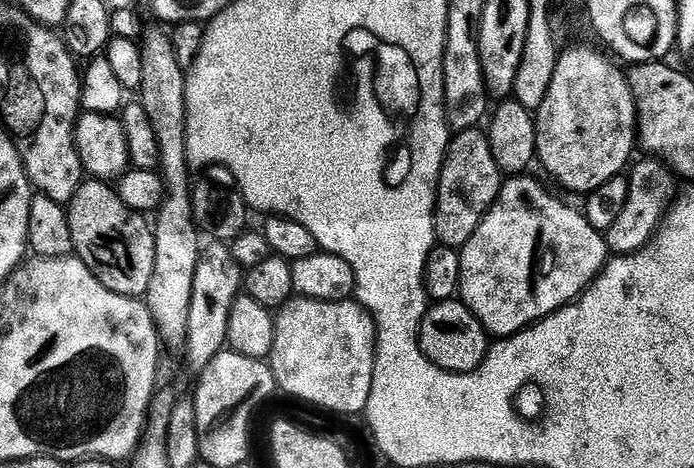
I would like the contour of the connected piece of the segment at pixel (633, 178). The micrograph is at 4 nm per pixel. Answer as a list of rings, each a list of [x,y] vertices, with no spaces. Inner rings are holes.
[[[644,158],[644,161],[634,168],[628,176],[626,206],[622,210],[622,215],[618,217],[618,222],[614,222],[614,226],[610,226],[610,230],[606,233],[609,253],[617,256],[628,256],[631,252],[642,250],[652,241],[678,192],[677,177],[664,161]]]

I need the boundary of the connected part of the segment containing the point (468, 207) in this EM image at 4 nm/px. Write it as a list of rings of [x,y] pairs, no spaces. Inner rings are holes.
[[[471,128],[455,133],[451,137],[448,154],[440,171],[440,181],[436,183],[436,238],[445,248],[463,248],[466,242],[478,230],[484,216],[495,204],[502,173],[490,154],[490,142],[487,131]]]

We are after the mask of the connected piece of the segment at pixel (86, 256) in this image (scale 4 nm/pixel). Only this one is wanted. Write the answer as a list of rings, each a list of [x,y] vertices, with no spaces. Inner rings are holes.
[[[85,179],[66,206],[73,253],[111,293],[136,299],[148,293],[154,274],[154,228],[149,217],[130,210],[111,183]]]

